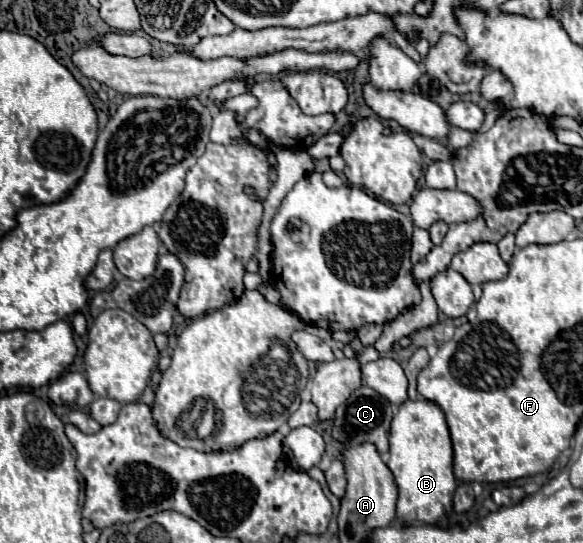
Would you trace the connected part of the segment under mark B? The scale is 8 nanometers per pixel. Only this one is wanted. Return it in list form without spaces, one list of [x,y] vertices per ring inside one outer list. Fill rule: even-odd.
[[[418,399],[418,401],[404,401],[394,419],[390,429],[390,459],[388,467],[394,473],[396,487],[398,487],[398,517],[406,523],[422,521],[422,523],[438,523],[440,517],[448,515],[452,511],[452,497],[456,489],[456,477],[452,473],[454,463],[454,451],[450,441],[450,431],[446,429],[446,419],[442,417],[442,409],[434,405],[432,401]]]

